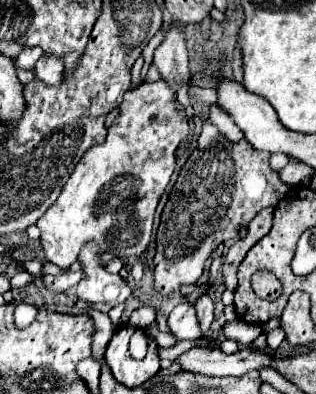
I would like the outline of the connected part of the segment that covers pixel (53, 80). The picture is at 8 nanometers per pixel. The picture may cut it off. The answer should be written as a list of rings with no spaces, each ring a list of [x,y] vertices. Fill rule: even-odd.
[[[44,53],[44,55],[36,61],[34,71],[36,71],[36,75],[38,75],[46,85],[58,85],[58,83],[60,83],[60,77],[62,77],[62,71],[64,71],[64,61],[62,61],[62,57],[58,57],[58,55]]]

